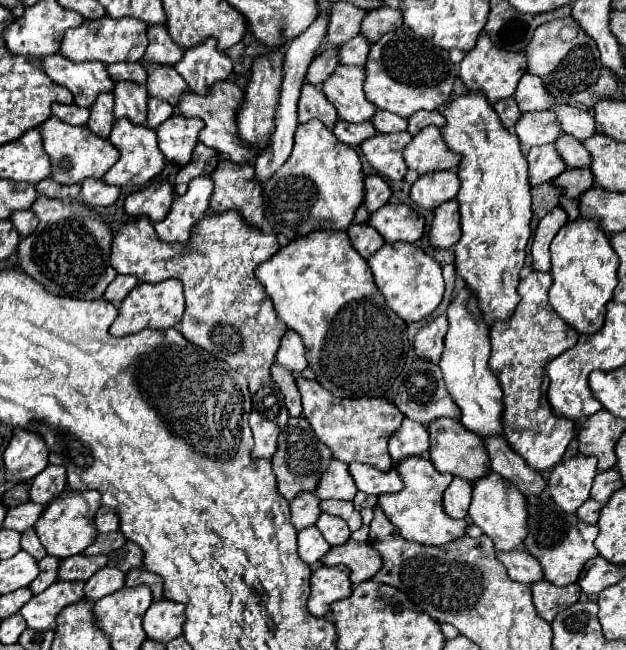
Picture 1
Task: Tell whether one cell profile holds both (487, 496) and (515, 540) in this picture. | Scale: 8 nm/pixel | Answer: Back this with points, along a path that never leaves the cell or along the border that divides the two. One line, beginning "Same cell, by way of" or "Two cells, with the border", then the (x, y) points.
Same cell, by way of (505, 516)

